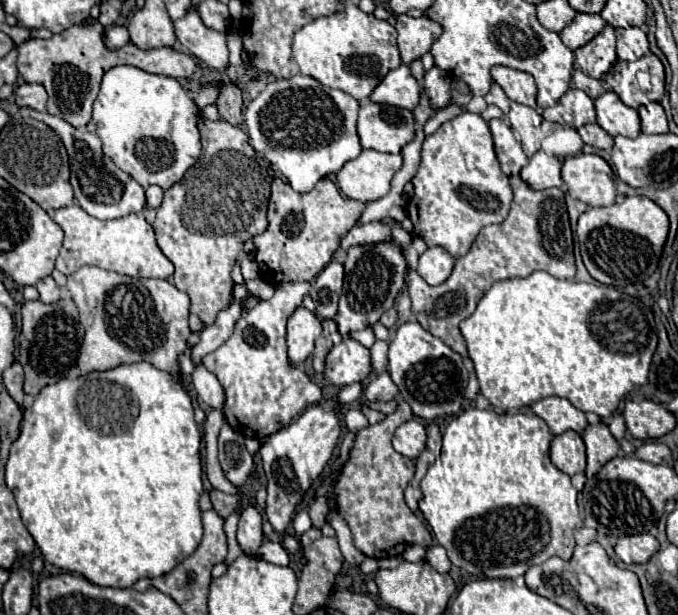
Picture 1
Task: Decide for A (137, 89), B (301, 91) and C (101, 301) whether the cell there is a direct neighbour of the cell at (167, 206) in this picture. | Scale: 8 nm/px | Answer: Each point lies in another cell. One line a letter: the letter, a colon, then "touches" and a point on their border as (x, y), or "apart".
A: touches (197, 159)
B: touches (253, 147)
C: touches (183, 292)

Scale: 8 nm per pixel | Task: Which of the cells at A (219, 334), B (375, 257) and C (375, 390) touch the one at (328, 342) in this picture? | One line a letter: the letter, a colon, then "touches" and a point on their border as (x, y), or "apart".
A: apart
B: touches (337, 329)
C: apart

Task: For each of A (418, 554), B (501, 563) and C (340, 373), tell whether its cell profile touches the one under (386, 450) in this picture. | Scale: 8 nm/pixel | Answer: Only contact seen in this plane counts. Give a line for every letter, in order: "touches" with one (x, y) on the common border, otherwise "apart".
A: touches (413, 544)
B: touches (429, 528)
C: apart

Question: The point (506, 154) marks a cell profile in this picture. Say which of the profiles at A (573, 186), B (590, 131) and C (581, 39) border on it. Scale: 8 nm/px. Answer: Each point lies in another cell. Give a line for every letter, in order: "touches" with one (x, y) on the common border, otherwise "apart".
A: apart
B: apart
C: apart

